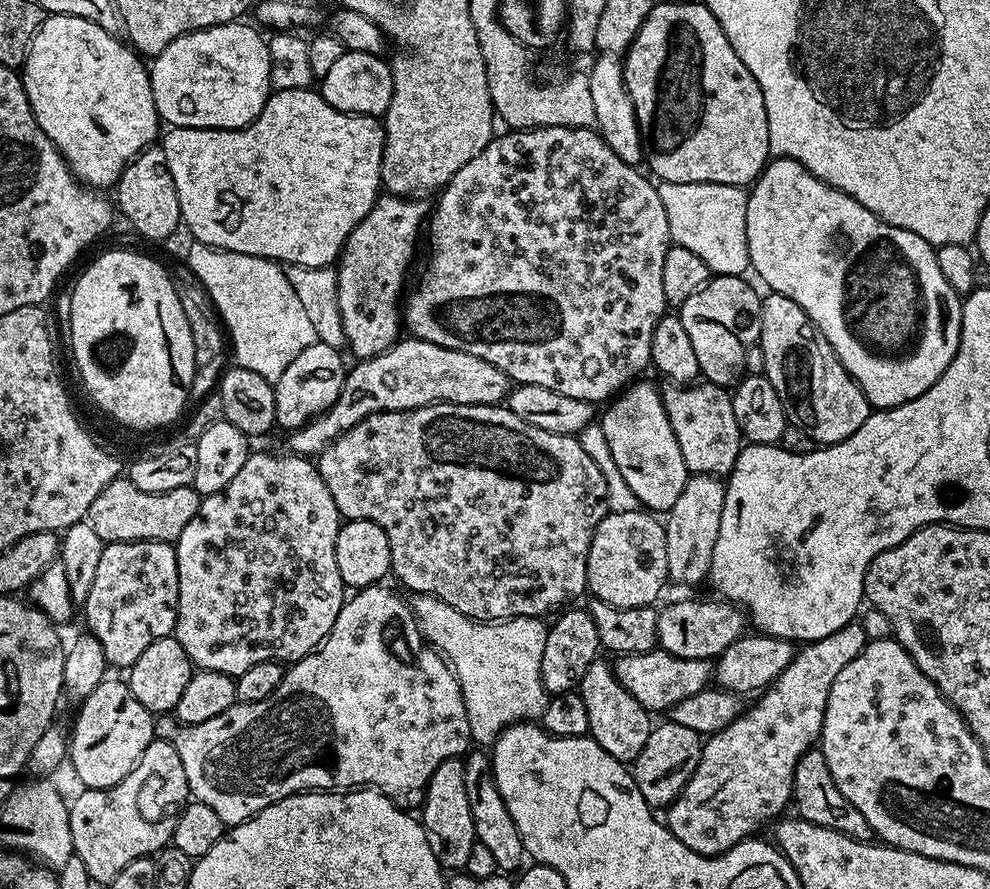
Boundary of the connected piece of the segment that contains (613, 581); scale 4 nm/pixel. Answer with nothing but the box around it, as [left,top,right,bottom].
[586,510,669,608]

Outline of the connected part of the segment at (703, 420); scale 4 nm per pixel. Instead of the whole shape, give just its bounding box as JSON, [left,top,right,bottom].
[662,382,742,477]

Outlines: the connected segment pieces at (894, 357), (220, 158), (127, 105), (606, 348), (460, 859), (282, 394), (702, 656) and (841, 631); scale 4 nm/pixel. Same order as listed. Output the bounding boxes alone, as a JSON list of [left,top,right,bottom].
[[746,156,962,410],[162,87,384,268],[22,14,162,190],[402,126,673,402],[420,757,478,871],[275,342,346,430],[656,598,746,661],[666,622,869,856]]

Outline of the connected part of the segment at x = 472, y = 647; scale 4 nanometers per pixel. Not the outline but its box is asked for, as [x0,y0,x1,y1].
[410,594,550,746]

